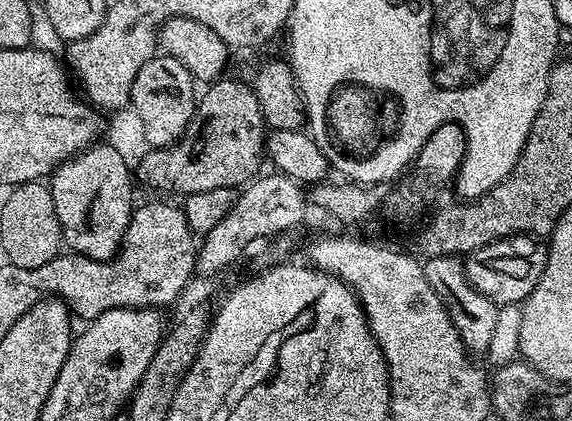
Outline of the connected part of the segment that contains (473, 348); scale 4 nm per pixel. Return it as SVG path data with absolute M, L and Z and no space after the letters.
M446 254L436 258L427 258L421 266L422 281L433 288L433 292L443 301L446 313L455 317L455 330L458 341L464 350L472 356L486 355L493 337L493 328L497 324L499 307L489 296L477 292L473 284L469 284L467 268L462 257Z

